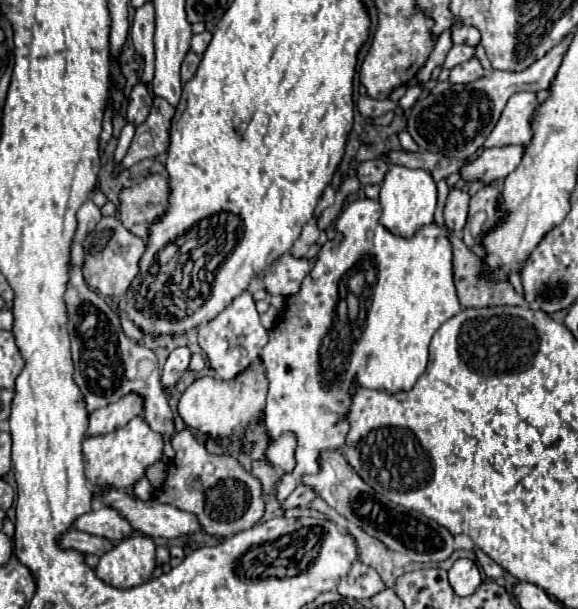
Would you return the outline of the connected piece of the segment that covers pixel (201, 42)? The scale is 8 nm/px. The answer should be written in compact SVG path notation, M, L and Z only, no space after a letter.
M207 30L201 32L201 34L195 34L193 40L191 40L191 50L193 50L197 56L201 56L201 54L205 52L209 40L211 40L211 32L207 32Z

